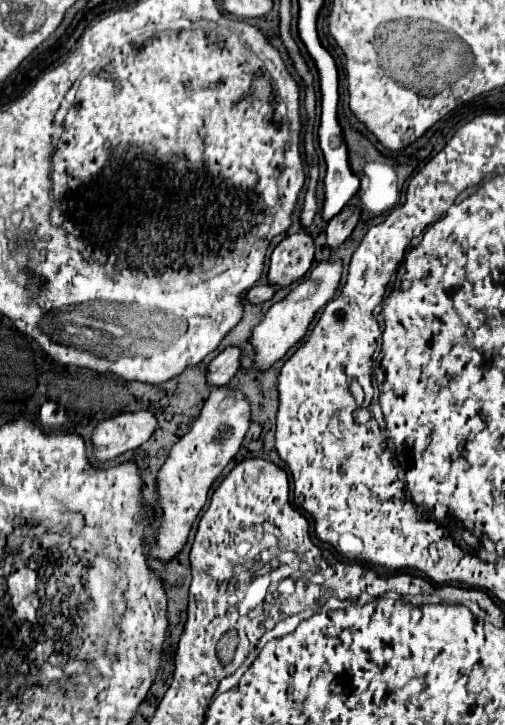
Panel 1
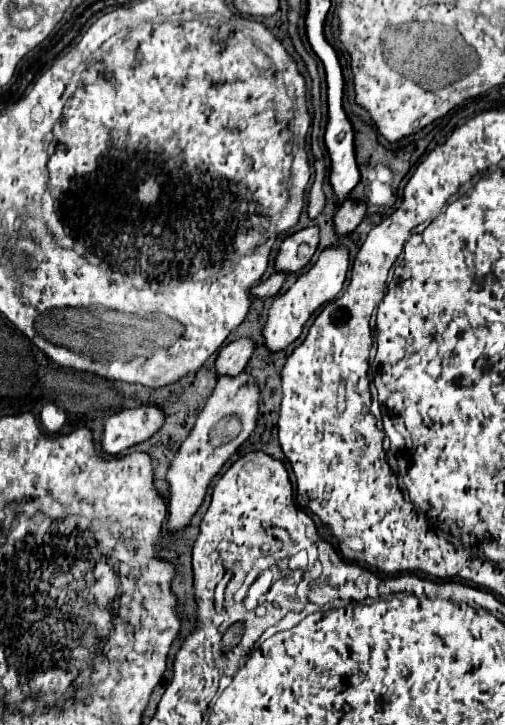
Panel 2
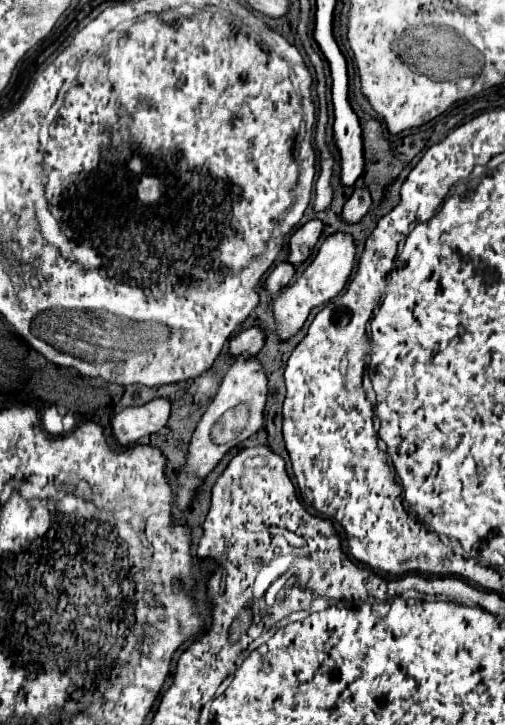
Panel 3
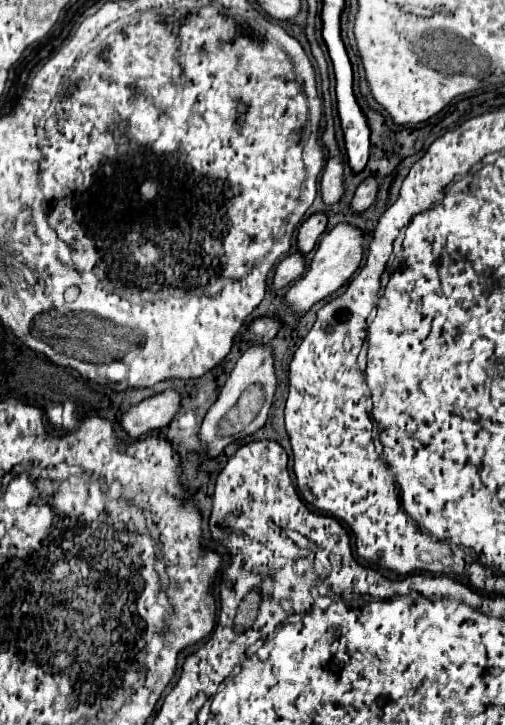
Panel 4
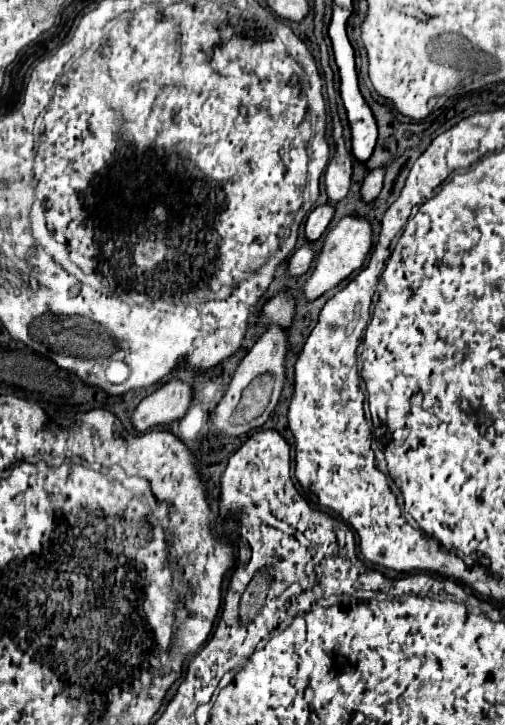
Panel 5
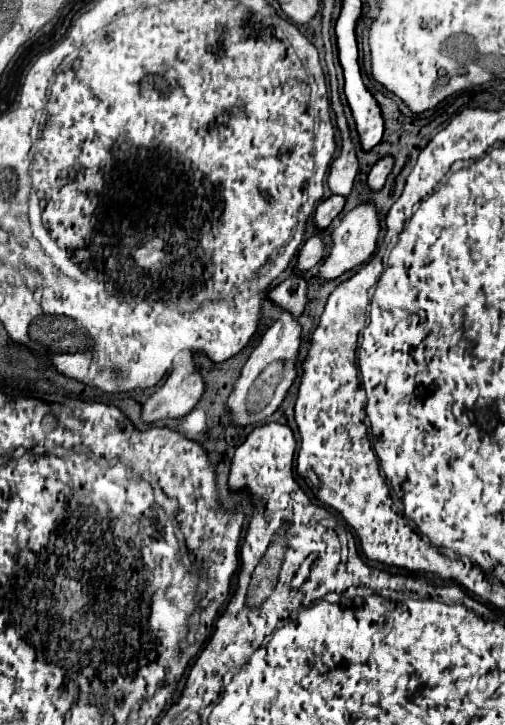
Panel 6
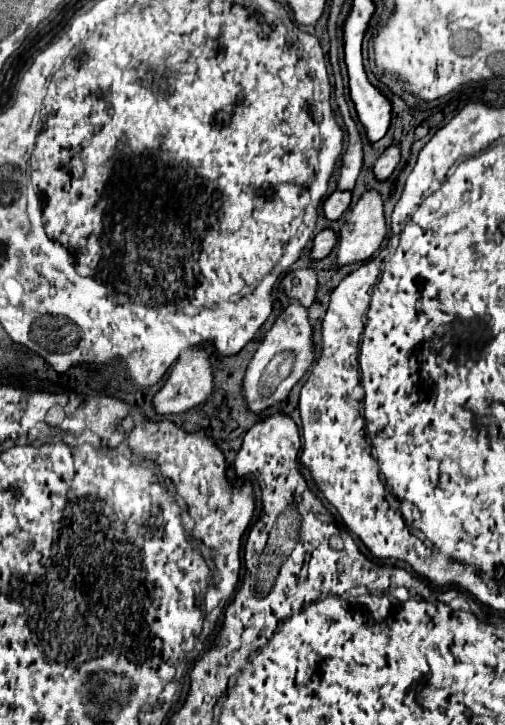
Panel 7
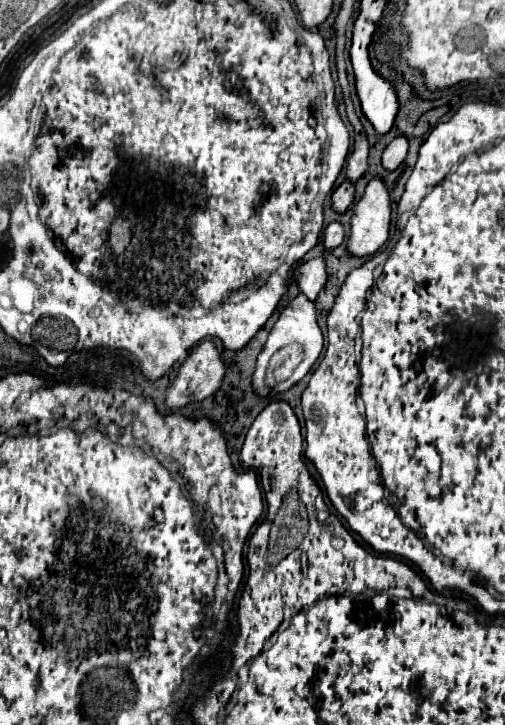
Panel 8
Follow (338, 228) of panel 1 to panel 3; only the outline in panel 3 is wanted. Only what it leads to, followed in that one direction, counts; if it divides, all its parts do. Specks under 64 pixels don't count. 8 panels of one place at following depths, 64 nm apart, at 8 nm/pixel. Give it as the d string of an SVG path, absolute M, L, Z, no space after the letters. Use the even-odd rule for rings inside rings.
M358 188L354 190L354 194L346 200L344 208L342 208L342 220L346 224L356 224L364 218L364 214L368 212L372 204L372 198L370 198L370 190L368 188Z

